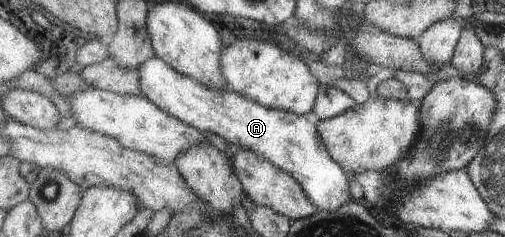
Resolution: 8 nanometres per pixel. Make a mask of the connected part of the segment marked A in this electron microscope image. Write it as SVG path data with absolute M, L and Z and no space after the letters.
M152 57L139 67L141 74L142 95L155 102L162 110L168 111L172 116L222 137L227 143L235 143L242 148L256 152L257 155L267 158L271 163L289 172L303 186L312 202L319 206L319 210L336 210L345 202L350 201L350 178L348 172L335 161L328 152L327 144L320 136L316 118L312 115L299 115L292 111L262 106L259 102L245 97L239 92L226 89L213 89L193 76L182 74L171 67L164 59Z

